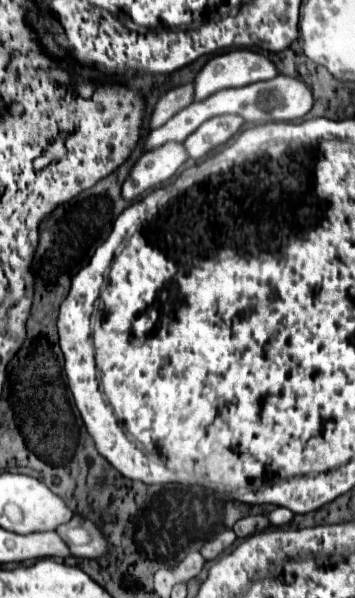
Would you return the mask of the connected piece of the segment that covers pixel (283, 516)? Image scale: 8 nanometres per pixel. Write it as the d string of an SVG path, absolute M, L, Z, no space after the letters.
M276 508L276 510L272 510L272 512L268 514L268 520L270 520L272 526L282 526L282 524L290 522L292 516L294 516L294 514L292 514L290 510L286 510L286 508Z

